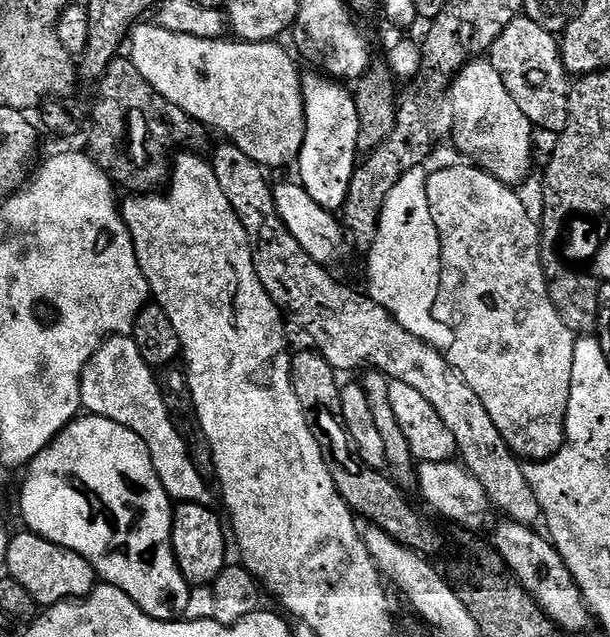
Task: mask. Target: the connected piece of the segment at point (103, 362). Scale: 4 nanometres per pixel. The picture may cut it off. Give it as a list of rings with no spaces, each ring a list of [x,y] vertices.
[[[112,335],[99,346],[99,350],[87,361],[83,374],[79,376],[83,409],[90,416],[104,417],[113,423],[121,423],[133,431],[145,443],[157,471],[157,479],[165,487],[172,502],[197,503],[210,506],[211,493],[203,482],[204,474],[195,459],[192,450],[183,442],[177,426],[171,422],[171,413],[167,410],[167,401],[155,382],[156,375],[147,365],[131,335]]]

